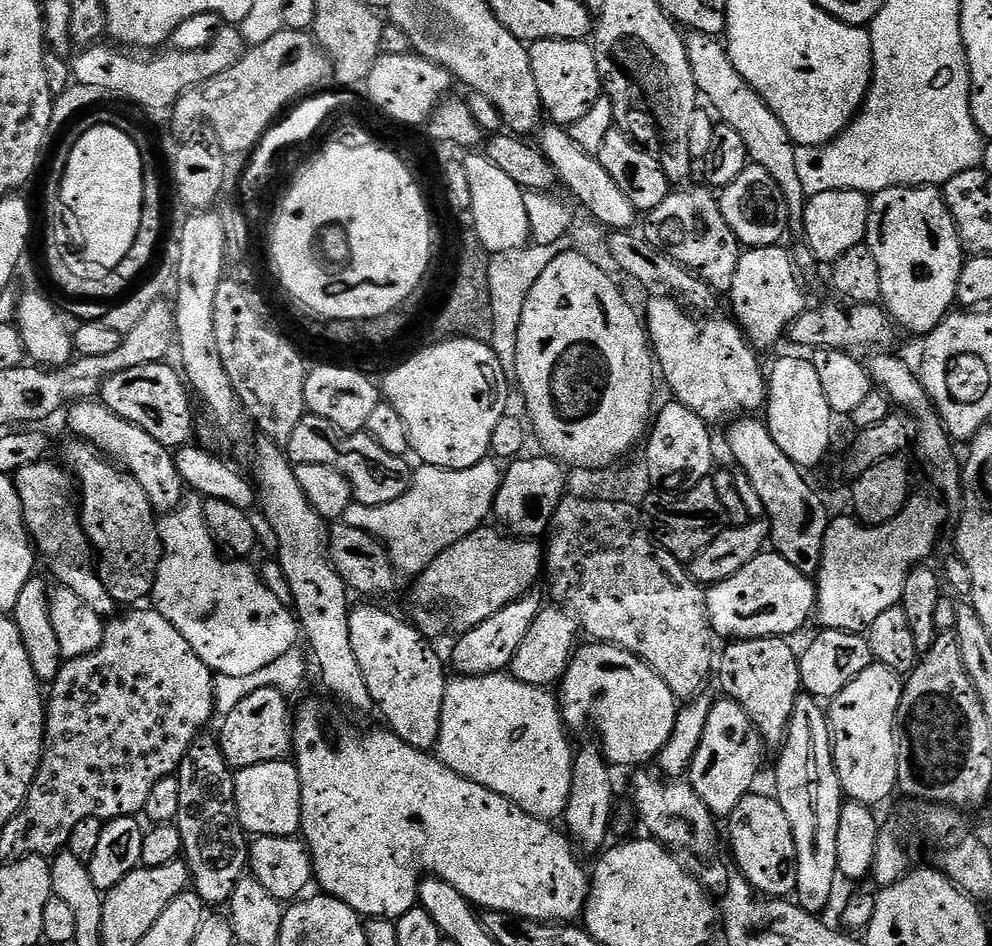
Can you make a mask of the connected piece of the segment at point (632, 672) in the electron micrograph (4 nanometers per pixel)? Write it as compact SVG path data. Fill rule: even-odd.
M588 642L585 648L577 647L559 688L558 703L565 725L572 729L596 723L604 758L617 769L635 769L647 765L644 763L651 756L659 757L676 725L678 701L670 686L637 656L613 644Z

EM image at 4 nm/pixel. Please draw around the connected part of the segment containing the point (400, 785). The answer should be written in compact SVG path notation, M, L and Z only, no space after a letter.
M304 708L301 712L295 713L292 750L302 786L300 826L303 839L308 846L308 852L312 855L314 880L317 885L320 883L319 891L321 893L340 899L346 906L352 907L361 917L383 918L395 922L399 916L406 914L406 910L417 907L422 874L427 874L429 877L444 880L450 886L454 886L454 890L458 890L458 894L465 896L469 904L480 910L505 912L506 914L514 914L518 918L537 920L547 924L576 922L583 917L584 904L588 901L590 872L587 867L584 869L576 861L577 853L574 851L574 845L559 827L556 829L556 826L553 826L549 821L539 820L526 814L526 810L522 810L517 804L510 802L510 798L502 798L502 794L494 794L494 790L486 790L482 786L478 786L478 782L467 780L462 774L450 770L432 752L419 752L414 746L402 742L402 738L395 736L392 731L383 731L372 732L369 736L344 736L337 742L335 748L328 741L328 736L324 733L324 724L314 709Z

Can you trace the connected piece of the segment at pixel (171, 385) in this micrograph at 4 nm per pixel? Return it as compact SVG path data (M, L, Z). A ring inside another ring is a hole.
M163 362L135 366L133 369L114 374L113 377L110 377L105 382L98 396L116 414L126 418L128 422L134 422L136 426L142 426L142 430L146 430L146 434L151 434L154 438L158 438L158 442L162 442L162 446L179 450L193 443L192 435L196 432L196 416L192 413L193 397L190 395L189 385L186 383L183 375L175 367L172 369L169 364L168 362Z

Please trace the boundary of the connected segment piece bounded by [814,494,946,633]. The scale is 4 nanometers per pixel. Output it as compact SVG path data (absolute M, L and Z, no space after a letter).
M909 495L907 506L885 524L865 526L852 518L833 519L829 523L824 535L824 557L820 563L820 570L814 577L816 586L814 620L815 623L820 623L821 629L863 633L870 626L870 622L874 622L874 618L899 605L902 586L906 586L910 570L929 559L927 556L935 550L936 539L940 536L940 526L944 522L946 508L935 495L932 496Z

